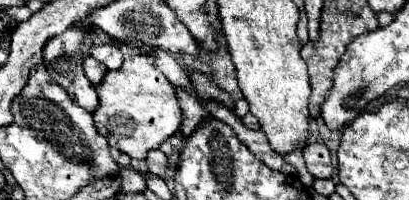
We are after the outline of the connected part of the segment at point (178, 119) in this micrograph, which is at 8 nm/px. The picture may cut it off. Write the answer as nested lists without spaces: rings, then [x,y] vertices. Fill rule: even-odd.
[[[137,53],[137,55],[127,55],[123,65],[115,71],[107,71],[105,79],[97,85],[97,95],[99,95],[99,107],[93,113],[93,121],[97,131],[107,137],[109,145],[113,149],[119,149],[121,153],[127,153],[131,159],[145,159],[151,149],[159,149],[159,145],[175,135],[183,123],[183,113],[177,103],[175,87],[167,81],[167,77],[155,67],[153,53]]]

